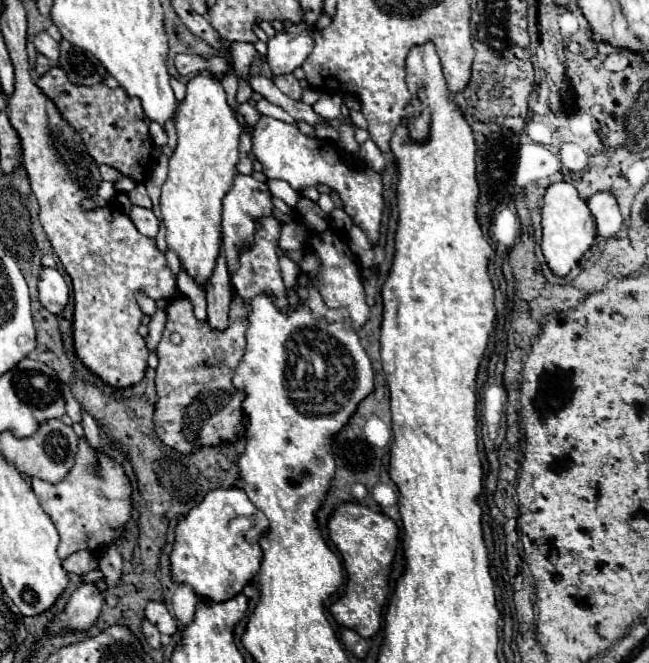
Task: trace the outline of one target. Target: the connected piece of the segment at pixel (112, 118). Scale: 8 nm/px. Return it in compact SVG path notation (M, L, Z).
M52 67L44 77L40 77L38 87L56 103L64 119L76 131L80 131L96 163L116 167L118 171L132 177L134 181L140 181L146 177L154 143L150 141L150 133L148 133L150 121L144 117L144 111L138 99L130 99L120 87L110 89L102 83L92 87L74 85L68 79L66 71L60 67Z

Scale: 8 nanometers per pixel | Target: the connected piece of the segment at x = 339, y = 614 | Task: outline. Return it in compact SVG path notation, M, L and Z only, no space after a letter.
M342 503L330 517L328 531L332 543L344 557L348 573L346 593L330 607L330 613L346 629L352 629L362 637L374 637L380 629L382 607L390 595L390 573L400 545L398 527L384 513L356 503Z

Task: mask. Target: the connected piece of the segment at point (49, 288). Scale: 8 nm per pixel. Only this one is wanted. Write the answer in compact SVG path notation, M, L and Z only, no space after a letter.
M42 269L40 281L38 281L38 297L42 307L46 307L50 313L62 313L70 299L70 289L58 269Z

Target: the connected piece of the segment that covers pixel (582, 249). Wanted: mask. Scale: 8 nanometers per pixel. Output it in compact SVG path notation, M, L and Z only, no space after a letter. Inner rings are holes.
M560 181L560 183L552 183L546 189L544 207L542 207L542 229L544 229L542 251L548 261L548 267L556 275L564 277L566 273L570 273L570 269L574 265L578 265L580 257L588 251L588 247L592 245L592 241L596 237L596 223L590 213L590 207L584 199L580 199L580 195L572 183Z

